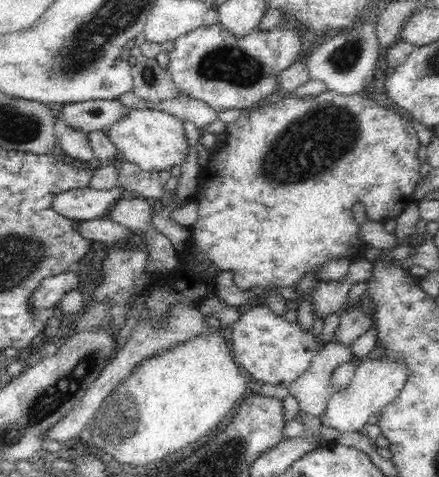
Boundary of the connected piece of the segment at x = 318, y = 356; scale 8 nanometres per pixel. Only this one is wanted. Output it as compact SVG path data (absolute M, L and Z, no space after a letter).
M326 343L312 358L306 372L302 372L288 387L290 397L296 399L297 410L308 412L316 418L324 414L326 402L335 393L331 376L338 365L353 362L350 347L340 343Z

